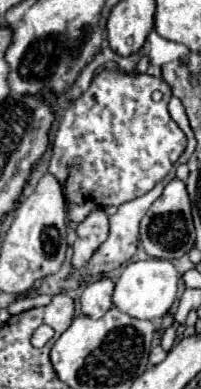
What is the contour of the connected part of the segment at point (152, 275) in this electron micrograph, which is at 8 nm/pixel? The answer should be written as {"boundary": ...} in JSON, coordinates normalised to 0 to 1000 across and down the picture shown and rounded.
{"boundary":[[[741,663],[711,674],[652,674],[572,725],[562,787],[662,817],[791,823],[831,807],[831,797],[861,787],[881,766],[881,720],[891,699],[841,668]]]}

